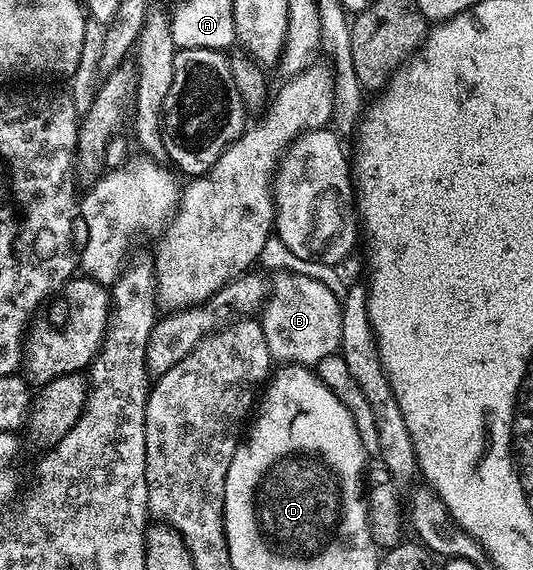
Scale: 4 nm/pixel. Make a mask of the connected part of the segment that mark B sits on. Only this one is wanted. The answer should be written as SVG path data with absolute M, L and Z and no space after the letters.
M281 272L276 277L268 287L265 305L259 314L269 357L281 364L316 367L323 356L331 356L341 349L340 297L311 276Z

